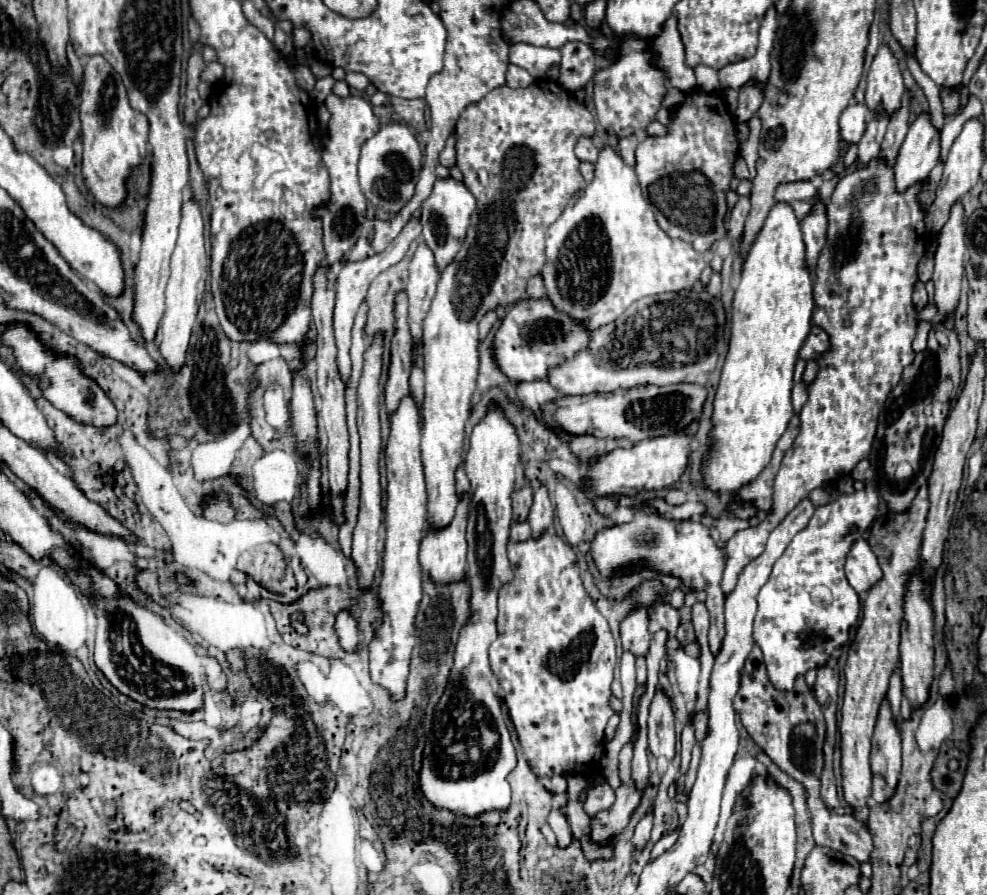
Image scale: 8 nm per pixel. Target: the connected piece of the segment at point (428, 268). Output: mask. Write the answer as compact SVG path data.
M420 242L410 262L410 280L406 286L406 294L410 300L410 332L414 336L414 342L420 342L422 338L422 320L434 298L436 282L438 268L434 264L434 256L428 246Z

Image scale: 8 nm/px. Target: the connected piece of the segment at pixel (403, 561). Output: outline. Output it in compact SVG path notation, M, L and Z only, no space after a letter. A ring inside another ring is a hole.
M412 394L404 396L398 408L390 416L390 436L386 444L386 544L382 554L382 580L378 584L378 594L382 600L382 626L370 644L370 676L372 682L390 690L394 700L404 698L410 652L416 644L414 636L414 616L422 598L422 570L418 564L420 536L428 528L426 510L426 484L424 470L420 462L420 410Z

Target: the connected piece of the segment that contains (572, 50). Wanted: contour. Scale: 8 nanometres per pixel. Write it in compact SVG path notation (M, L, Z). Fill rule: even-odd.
M568 42L560 48L560 78L558 84L570 92L584 88L596 72L594 52L584 42Z

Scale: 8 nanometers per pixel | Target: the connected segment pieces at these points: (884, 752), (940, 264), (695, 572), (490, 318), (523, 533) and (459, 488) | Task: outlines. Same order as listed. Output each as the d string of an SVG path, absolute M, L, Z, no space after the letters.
M888 698L882 700L878 710L876 728L872 736L870 768L872 796L876 802L884 802L888 800L888 796L892 796L900 776L900 728L894 722Z
M960 200L950 208L950 218L942 226L942 230L936 234L936 238L938 238L938 248L936 248L936 254L934 254L936 266L934 266L934 276L932 276L932 282L936 286L934 302L938 306L940 318L946 318L958 306L960 282L962 282L962 274L964 274L962 258L964 258L964 252L966 252L966 228L964 228L964 208L962 208Z
M636 514L630 524L600 530L592 542L592 556L596 560L598 570L604 576L610 576L614 570L628 566L630 562L644 560L646 566L654 570L682 578L682 582L692 590L706 590L708 594L706 608L710 612L708 646L714 656L720 652L724 640L724 592L720 588L720 580L724 572L726 550L718 546L708 526L702 526L700 522L694 520L678 522L678 520L666 520L658 514L654 516Z
M488 312L488 314L480 320L480 326L478 326L478 328L480 328L480 336L478 336L478 338L480 338L480 342L488 336L490 328L494 326L494 322L496 322L496 320L498 320L498 318L496 318L496 314L494 314L494 312Z
M526 520L524 522L512 522L512 528L510 528L512 540L526 540L530 534L532 534L532 530L530 530L530 524Z
M460 464L456 468L456 492L464 494L464 492L468 492L468 488L470 488L470 482L468 482L466 470L464 470L464 464Z

